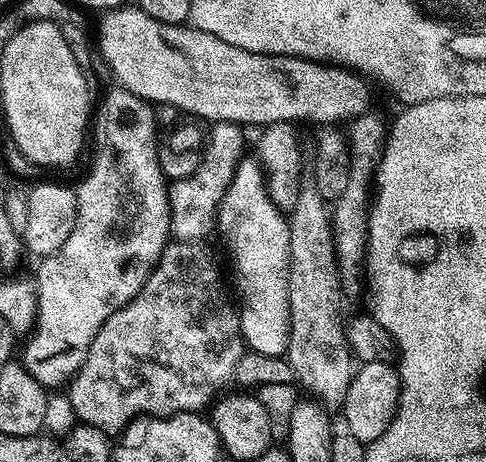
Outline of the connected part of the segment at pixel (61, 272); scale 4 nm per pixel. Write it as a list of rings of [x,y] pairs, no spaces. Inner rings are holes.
[[[115,86],[115,89],[104,98],[98,101],[97,111],[93,116],[93,136],[95,132],[95,165],[91,168],[91,173],[84,178],[75,188],[75,197],[77,198],[77,222],[73,222],[73,230],[69,233],[69,238],[65,238],[65,243],[61,245],[61,250],[57,250],[51,256],[44,256],[38,261],[39,276],[37,275],[37,283],[39,286],[39,317],[35,319],[35,327],[33,331],[26,337],[27,349],[23,352],[21,363],[24,368],[29,370],[29,374],[33,374],[33,378],[37,378],[37,382],[44,386],[52,386],[51,384],[66,385],[68,381],[78,372],[79,367],[85,362],[89,346],[93,342],[93,338],[97,334],[97,330],[101,330],[101,326],[110,316],[113,315],[121,306],[125,306],[134,298],[141,290],[141,286],[149,278],[151,269],[159,263],[163,249],[169,243],[171,236],[171,202],[168,196],[169,181],[163,175],[163,167],[159,161],[159,141],[160,133],[155,133],[155,112],[146,100],[142,100],[137,94],[133,94],[129,89],[122,86]]]

